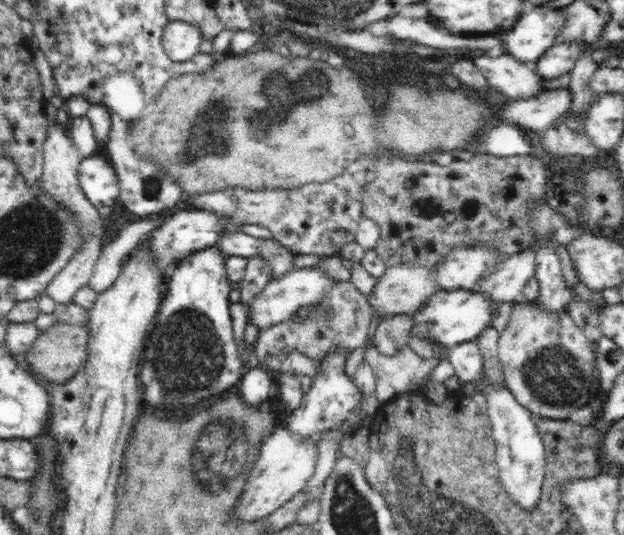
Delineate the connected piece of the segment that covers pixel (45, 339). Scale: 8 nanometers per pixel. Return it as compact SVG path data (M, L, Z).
M58 321L40 333L33 346L23 353L28 366L32 368L31 372L40 374L52 384L58 385L68 381L85 362L90 334L88 325L73 325Z

